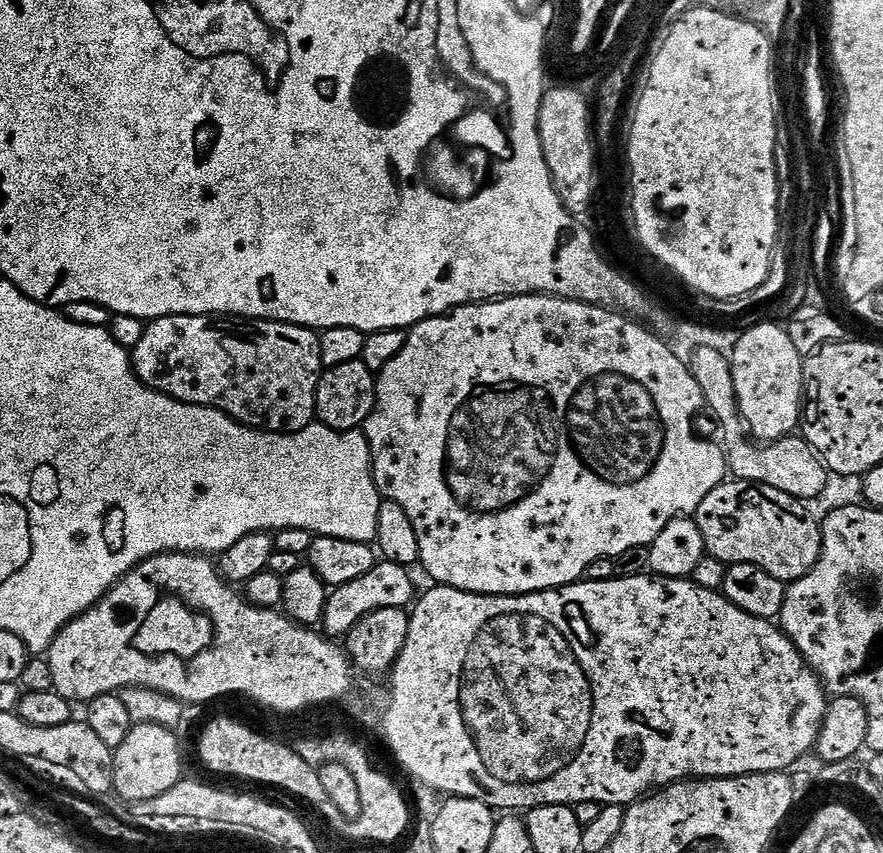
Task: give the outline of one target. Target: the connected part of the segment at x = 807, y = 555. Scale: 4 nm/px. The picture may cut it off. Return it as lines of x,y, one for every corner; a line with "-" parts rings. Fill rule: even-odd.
732,478
702,498
694,519
698,530
702,530
707,555
729,566
757,564
774,578
791,582
801,580
820,563
824,547
821,521
815,520
808,508
805,501
774,490
774,486

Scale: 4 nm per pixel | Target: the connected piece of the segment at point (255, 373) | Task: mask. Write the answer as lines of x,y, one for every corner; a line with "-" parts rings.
217,314
214,316
163,316
151,321
148,328
140,336
136,349
131,349
132,368
136,377
143,382
147,388
155,392
162,392
165,396
173,396
184,404
197,404
203,408
216,408
220,412
231,416
247,428
258,428
261,432
300,432
306,426
310,426
317,419
316,415
316,387
322,375
320,362
320,337
313,329
303,328
297,324
283,324
277,320
249,320
239,316
225,316

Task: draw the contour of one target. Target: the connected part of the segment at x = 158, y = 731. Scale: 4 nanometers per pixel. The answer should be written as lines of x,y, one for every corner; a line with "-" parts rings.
142,723
134,724
133,728
127,734
124,742
114,750
112,786
115,795
120,795
127,803
138,801
148,801
150,798
160,797
175,786
180,779
183,779
182,772
182,752
178,735
173,729
165,726

